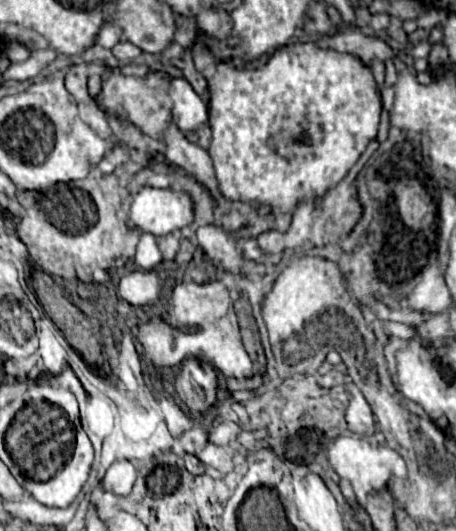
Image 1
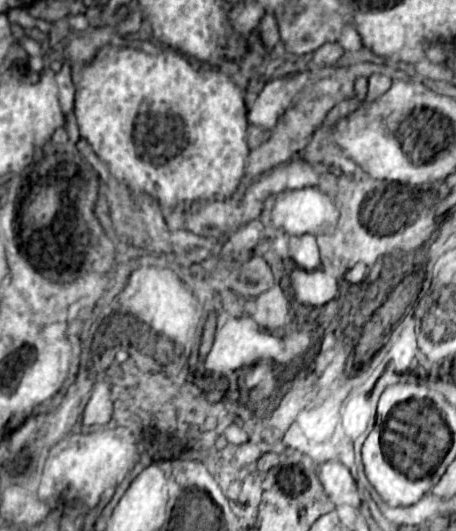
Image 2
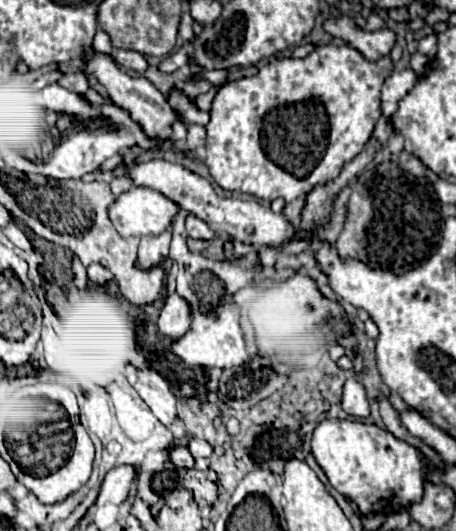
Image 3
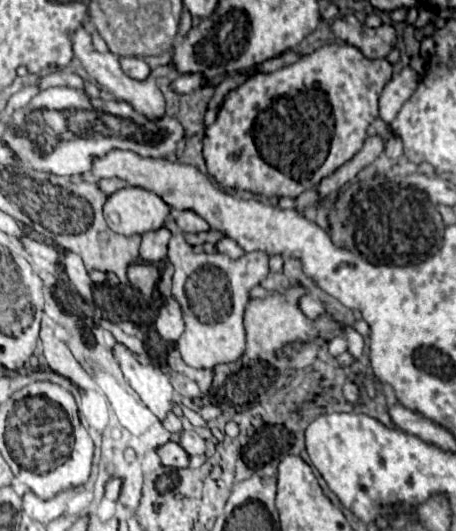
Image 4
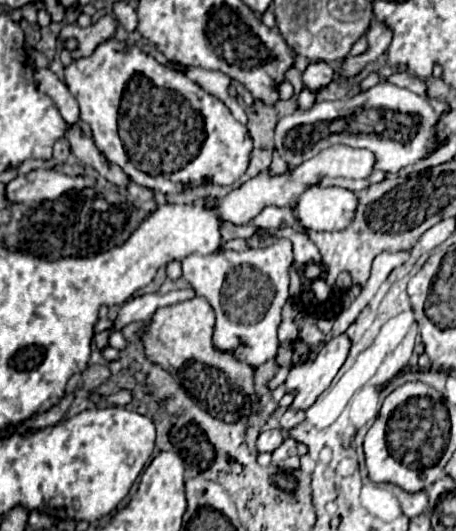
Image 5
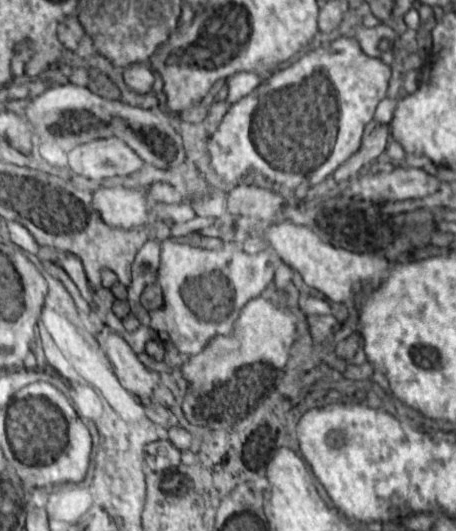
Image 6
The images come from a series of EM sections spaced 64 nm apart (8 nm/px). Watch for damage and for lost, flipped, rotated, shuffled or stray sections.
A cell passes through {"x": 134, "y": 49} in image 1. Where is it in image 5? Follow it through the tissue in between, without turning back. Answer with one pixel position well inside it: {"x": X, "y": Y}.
{"x": 317, "y": 76}

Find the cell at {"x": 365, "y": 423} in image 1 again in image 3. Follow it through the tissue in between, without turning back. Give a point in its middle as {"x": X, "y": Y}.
{"x": 355, "y": 403}

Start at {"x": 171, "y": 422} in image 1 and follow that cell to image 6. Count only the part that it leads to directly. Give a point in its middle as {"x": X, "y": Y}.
{"x": 133, "y": 377}

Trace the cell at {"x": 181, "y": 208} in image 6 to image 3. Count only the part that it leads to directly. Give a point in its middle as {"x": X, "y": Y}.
{"x": 197, "y": 229}

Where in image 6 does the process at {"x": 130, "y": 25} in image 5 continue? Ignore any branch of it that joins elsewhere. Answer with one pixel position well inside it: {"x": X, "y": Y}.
{"x": 330, "y": 16}

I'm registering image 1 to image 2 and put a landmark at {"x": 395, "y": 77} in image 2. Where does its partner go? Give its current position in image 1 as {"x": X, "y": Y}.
{"x": 60, "y": 77}

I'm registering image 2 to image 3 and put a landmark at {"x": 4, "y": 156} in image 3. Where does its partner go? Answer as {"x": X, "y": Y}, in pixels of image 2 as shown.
{"x": 451, "y": 156}

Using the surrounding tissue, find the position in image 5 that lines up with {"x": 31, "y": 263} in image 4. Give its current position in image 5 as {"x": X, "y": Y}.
{"x": 424, "y": 263}

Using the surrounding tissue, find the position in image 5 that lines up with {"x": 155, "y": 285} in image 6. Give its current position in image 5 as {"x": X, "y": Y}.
{"x": 300, "y": 285}

